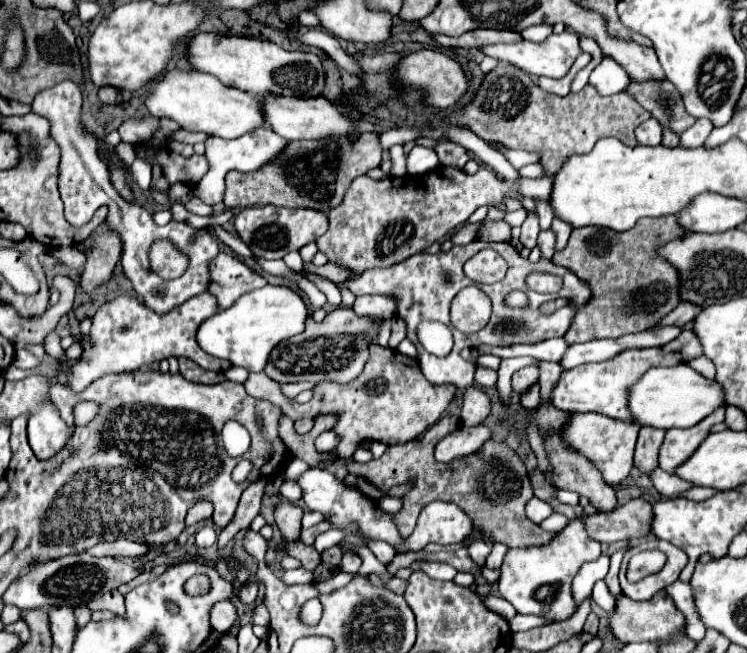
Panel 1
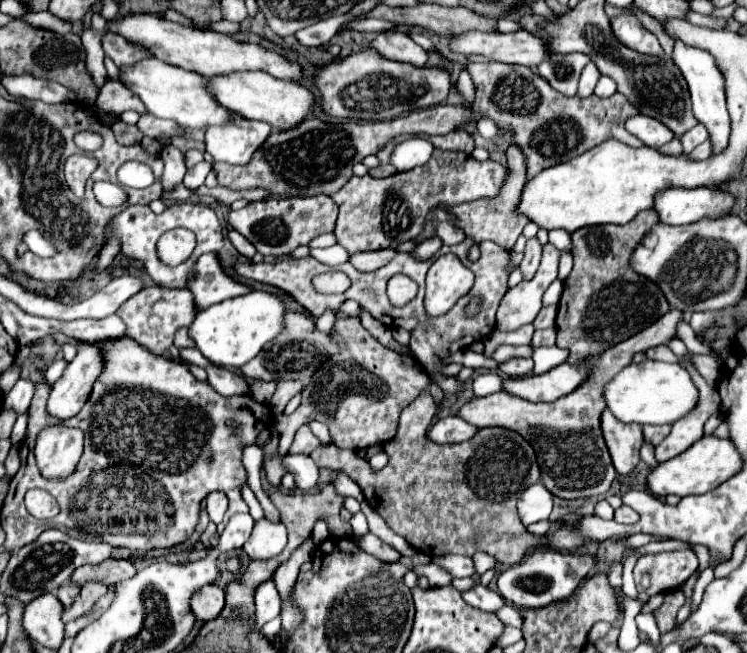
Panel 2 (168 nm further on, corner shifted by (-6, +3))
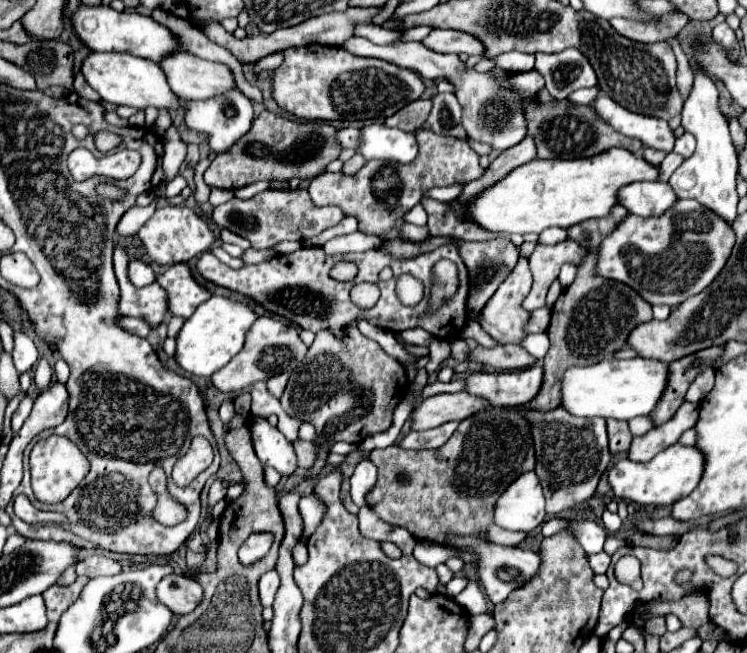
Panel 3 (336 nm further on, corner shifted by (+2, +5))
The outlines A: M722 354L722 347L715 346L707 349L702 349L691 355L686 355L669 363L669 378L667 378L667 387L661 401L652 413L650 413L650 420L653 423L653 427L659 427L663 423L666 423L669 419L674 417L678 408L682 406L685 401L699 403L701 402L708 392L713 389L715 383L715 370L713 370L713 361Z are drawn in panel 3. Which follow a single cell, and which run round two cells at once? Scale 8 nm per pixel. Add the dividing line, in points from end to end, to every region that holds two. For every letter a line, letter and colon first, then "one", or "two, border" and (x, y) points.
A: two, border (712, 368), (706, 366), (691, 381), (685, 392), (685, 399)

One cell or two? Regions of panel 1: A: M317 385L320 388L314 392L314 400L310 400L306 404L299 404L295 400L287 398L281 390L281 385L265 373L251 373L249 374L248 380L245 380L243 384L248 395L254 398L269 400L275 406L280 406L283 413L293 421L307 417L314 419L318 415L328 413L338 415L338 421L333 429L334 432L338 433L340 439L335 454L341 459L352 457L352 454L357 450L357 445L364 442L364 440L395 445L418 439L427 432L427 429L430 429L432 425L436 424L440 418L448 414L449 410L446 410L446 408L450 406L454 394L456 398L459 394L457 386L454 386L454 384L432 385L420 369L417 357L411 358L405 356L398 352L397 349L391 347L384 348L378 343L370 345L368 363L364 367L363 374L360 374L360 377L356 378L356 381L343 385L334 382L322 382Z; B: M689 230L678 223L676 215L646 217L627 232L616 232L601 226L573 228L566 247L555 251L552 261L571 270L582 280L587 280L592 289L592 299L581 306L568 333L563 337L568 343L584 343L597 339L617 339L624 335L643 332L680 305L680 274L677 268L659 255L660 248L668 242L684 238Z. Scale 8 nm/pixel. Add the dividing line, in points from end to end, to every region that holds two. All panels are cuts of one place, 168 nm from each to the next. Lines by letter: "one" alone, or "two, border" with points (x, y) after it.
A: one
B: one

